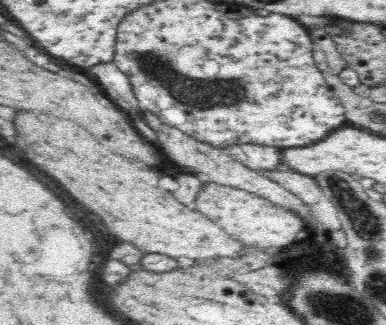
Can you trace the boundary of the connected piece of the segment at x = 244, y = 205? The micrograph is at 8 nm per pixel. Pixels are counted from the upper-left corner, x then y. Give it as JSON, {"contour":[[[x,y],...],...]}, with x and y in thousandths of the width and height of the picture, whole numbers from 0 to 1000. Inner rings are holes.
{"contour":[[[536,563],[516,585],[508,600],[508,646],[528,652],[534,665],[544,665],[554,683],[578,708],[591,714],[596,726],[617,726],[622,738],[648,738],[653,751],[637,757],[674,757],[674,769],[699,763],[699,757],[741,757],[756,751],[767,738],[767,720],[777,708],[788,708],[788,689],[762,665],[756,652],[741,652],[710,628],[699,628],[697,615],[684,615],[674,603],[622,585],[575,572],[560,563]]]}

